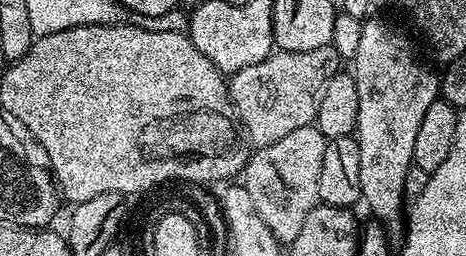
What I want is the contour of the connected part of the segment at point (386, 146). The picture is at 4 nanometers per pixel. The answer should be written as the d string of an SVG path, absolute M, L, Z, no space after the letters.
M369 16L363 19L364 27L362 28L362 40L358 44L358 52L354 59L354 73L356 83L358 84L358 124L356 125L355 139L358 144L358 161L360 162L361 179L360 196L363 205L368 205L368 210L373 219L379 222L388 233L389 239L396 240L403 235L406 229L406 199L404 197L404 185L406 184L406 176L408 169L412 167L412 157L414 156L414 136L418 136L418 127L422 124L423 118L426 117L426 108L430 108L430 104L434 104L440 98L440 74L432 71L430 67L423 66L416 59L416 50L408 43L408 38L404 34L399 34L390 23L384 18L375 18Z

